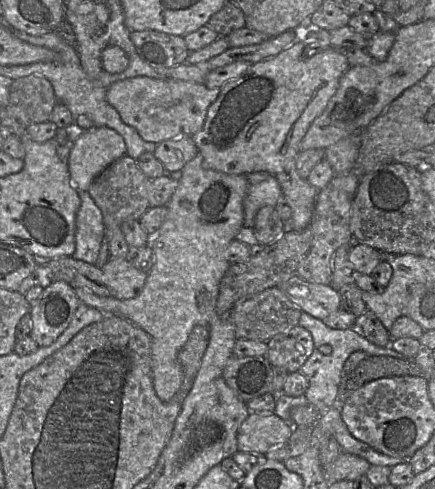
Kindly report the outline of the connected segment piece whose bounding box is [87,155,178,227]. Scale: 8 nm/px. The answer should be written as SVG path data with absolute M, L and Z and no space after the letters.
M124 155L91 183L87 192L102 212L105 227L120 226L124 220L138 220L150 208L166 205L174 194L178 181L169 173L157 178L147 176L138 167L135 159Z

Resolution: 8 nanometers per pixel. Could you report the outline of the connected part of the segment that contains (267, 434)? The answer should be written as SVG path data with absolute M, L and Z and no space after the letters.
M250 413L237 434L238 450L245 453L266 455L282 446L293 432L293 425L273 413Z

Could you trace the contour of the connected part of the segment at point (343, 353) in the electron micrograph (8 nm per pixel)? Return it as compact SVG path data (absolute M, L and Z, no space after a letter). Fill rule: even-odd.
M303 311L299 319L299 326L310 332L314 343L312 354L299 370L299 372L304 374L309 381L309 387L304 396L308 403L317 407L320 412L336 407L336 397L341 372L351 353L363 351L370 355L387 355L397 358L405 357L403 354L394 350L390 345L382 347L373 344L353 327L346 329L330 328L324 324L323 320L319 320Z

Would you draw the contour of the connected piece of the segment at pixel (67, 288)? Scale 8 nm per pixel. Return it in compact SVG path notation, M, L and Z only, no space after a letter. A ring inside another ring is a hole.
M51 280L31 305L28 313L32 321L29 336L39 347L52 344L68 327L80 303L69 283Z

